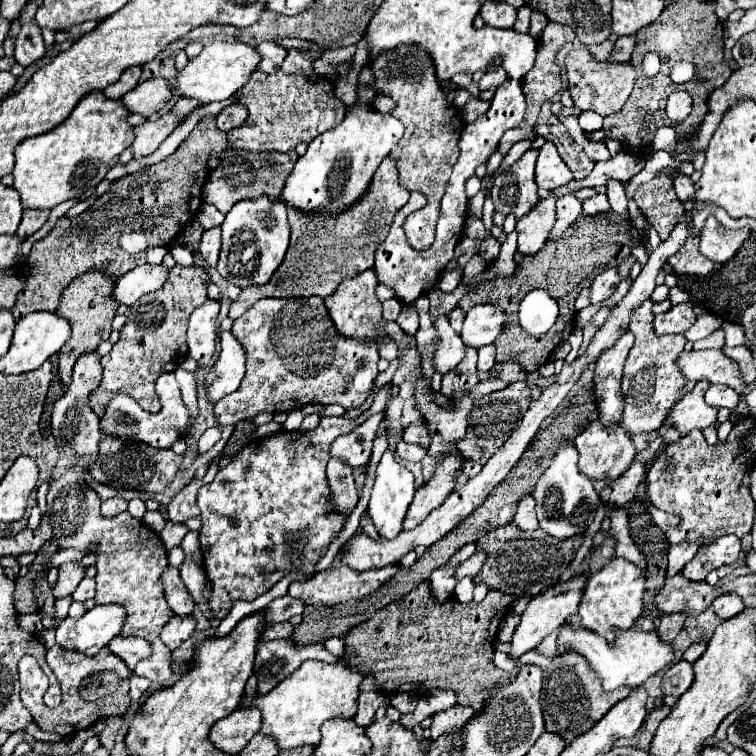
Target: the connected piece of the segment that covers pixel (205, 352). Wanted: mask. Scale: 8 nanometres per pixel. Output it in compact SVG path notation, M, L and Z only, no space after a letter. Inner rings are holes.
M208 298L204 304L194 308L188 318L188 354L198 362L198 366L204 366L214 354L218 312L220 302Z

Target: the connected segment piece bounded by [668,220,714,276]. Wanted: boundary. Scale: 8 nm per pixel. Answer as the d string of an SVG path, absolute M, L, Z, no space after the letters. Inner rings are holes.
M688 220L688 228L690 228L688 240L684 242L684 248L680 248L680 252L668 258L668 264L674 268L678 276L708 276L708 272L714 270L714 262L702 256L698 248L700 236L692 232L692 226L694 222Z

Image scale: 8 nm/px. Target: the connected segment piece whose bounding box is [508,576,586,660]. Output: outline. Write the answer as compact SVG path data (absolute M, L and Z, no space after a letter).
M580 576L580 578L576 578L576 580L564 582L562 586L550 588L550 590L546 590L546 592L540 594L540 596L534 596L534 598L528 602L526 610L522 612L522 616L520 616L520 624L516 626L516 632L514 632L514 636L512 636L512 640L510 640L510 652L508 652L508 656L510 656L512 660L518 660L518 658L520 658L522 654L526 654L528 650L534 650L534 648L542 642L544 636L548 636L550 632L556 632L556 630L564 624L564 620L566 620L570 614L576 614L584 584L586 584L586 576Z

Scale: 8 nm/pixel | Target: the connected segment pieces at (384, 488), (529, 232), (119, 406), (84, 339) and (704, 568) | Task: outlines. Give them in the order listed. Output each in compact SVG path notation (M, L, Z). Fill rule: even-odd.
M386 450L384 456L380 458L378 466L376 466L376 478L374 478L374 486L372 486L372 494L370 494L370 502L368 502L368 514L370 514L380 536L394 538L394 536L400 534L402 520L406 516L406 510L408 510L412 498L414 498L414 476L412 476L412 472L406 466L402 466L400 462L396 462L392 452Z
M572 180L570 184L552 190L550 198L540 200L534 210L530 210L526 216L518 220L516 232L518 232L518 252L520 254L532 256L544 246L548 232L556 220L556 200L564 194L570 194L576 188L582 188L582 186L576 186L576 180Z
M166 372L158 378L158 384L156 384L156 392L158 392L158 398L162 402L162 410L158 414L152 414L152 412L144 412L136 400L132 400L132 396L128 394L116 394L106 410L104 410L104 416L100 418L100 430L104 436L114 436L114 438L120 438L120 440L136 440L136 442L144 442L152 448L172 448L172 444L176 442L176 432L186 436L188 432L188 422L190 422L190 414L188 414L188 408L184 406L184 402L180 400L180 388L174 380L174 372Z
M86 272L82 276L78 276L76 280L72 280L72 284L68 284L68 288L64 288L64 292L62 292L60 306L58 306L56 314L66 318L70 322L70 328L72 328L72 334L70 334L68 342L58 352L60 382L62 382L64 388L72 380L72 368L74 368L76 360L80 358L80 354L94 352L98 348L98 344L102 340L106 340L112 332L112 318L114 318L116 308L118 308L118 304L112 300L114 282L116 282L116 278L108 278L102 272Z
M732 534L722 536L708 546L700 546L696 556L682 568L682 574L694 582L704 580L710 570L720 568L724 564L734 564L738 554L740 554L740 538Z

